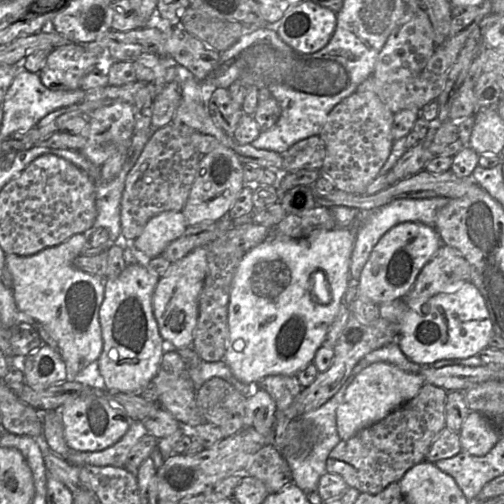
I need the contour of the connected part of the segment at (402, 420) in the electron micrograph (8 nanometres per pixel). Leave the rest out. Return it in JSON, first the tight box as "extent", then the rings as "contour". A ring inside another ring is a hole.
{"extent":[327,383,448,494],"contour":[[[425,383],[414,398],[403,403],[384,419],[347,440],[341,440],[329,454],[327,472],[340,475],[349,487],[369,494],[379,493],[390,483],[398,482],[411,467],[425,460],[432,443],[446,428],[447,395],[448,391],[444,388]]]}

